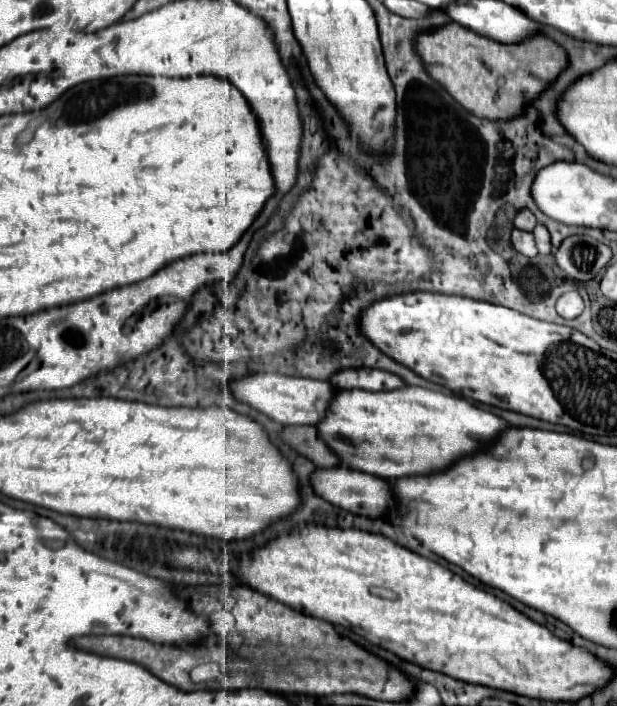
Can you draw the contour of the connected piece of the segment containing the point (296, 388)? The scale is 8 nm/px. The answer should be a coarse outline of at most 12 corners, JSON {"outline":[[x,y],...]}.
{"outline":[[255,373],[229,381],[233,397],[281,425],[315,425],[329,381]]}

